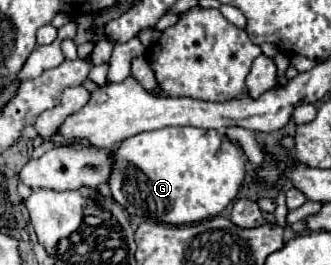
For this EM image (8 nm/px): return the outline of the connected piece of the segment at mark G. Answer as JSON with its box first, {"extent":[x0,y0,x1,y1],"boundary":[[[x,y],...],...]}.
{"extent":[109,127,245,225],"boundary":[[[165,127],[151,133],[139,133],[121,141],[121,145],[113,151],[115,167],[109,179],[109,189],[113,199],[125,207],[127,213],[147,217],[159,223],[169,225],[185,225],[197,223],[209,217],[219,215],[237,195],[243,177],[245,177],[245,153],[241,147],[233,145],[227,135],[209,129],[195,127]]]}

